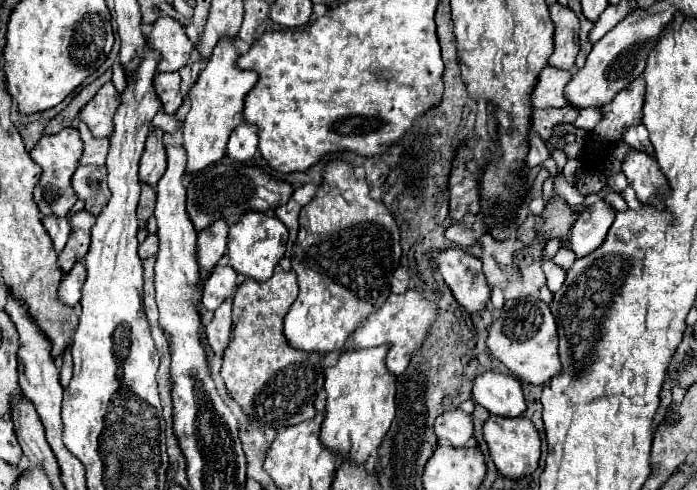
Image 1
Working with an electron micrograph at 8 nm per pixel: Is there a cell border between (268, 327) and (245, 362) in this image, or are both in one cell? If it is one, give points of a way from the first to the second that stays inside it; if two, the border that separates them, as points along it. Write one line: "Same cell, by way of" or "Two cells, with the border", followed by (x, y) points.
Same cell, by way of (262, 347)

